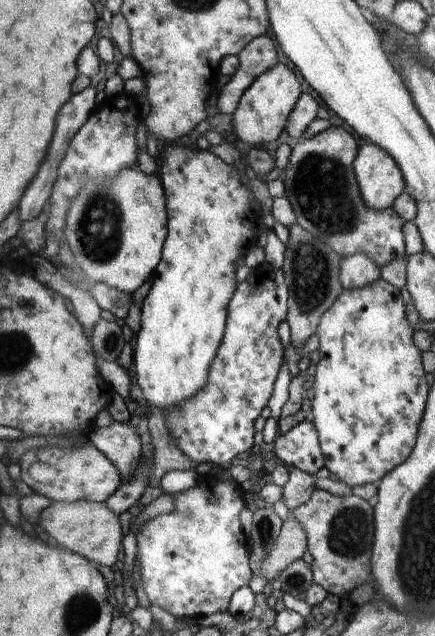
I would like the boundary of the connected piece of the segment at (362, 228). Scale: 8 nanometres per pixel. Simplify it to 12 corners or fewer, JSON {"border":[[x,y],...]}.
{"border":[[342,127],[298,141],[282,174],[298,225],[340,257],[407,257],[393,207],[364,205]]}

